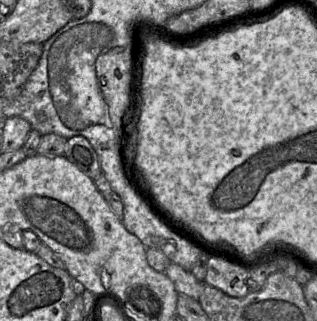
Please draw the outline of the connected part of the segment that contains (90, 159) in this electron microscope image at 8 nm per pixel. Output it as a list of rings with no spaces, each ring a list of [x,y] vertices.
[[[84,136],[69,138],[64,156],[92,180],[102,173],[98,155]]]

